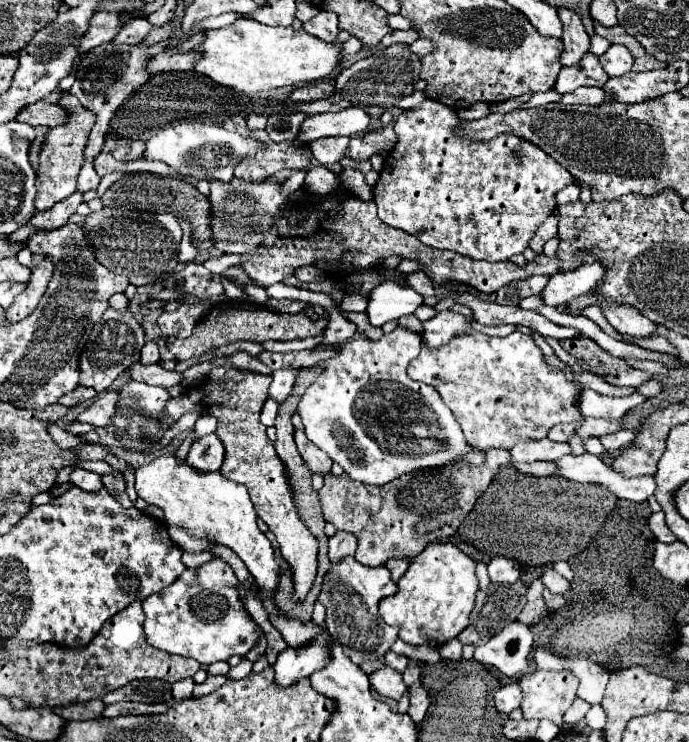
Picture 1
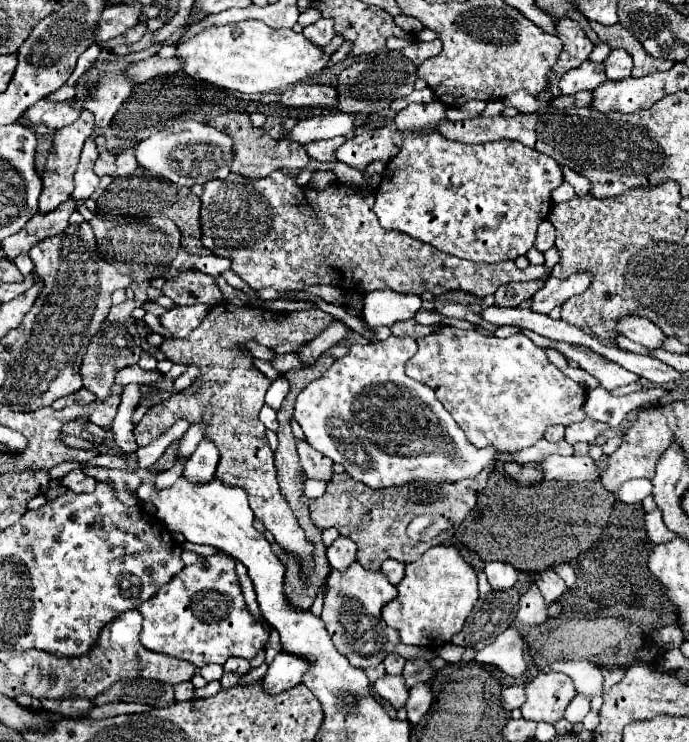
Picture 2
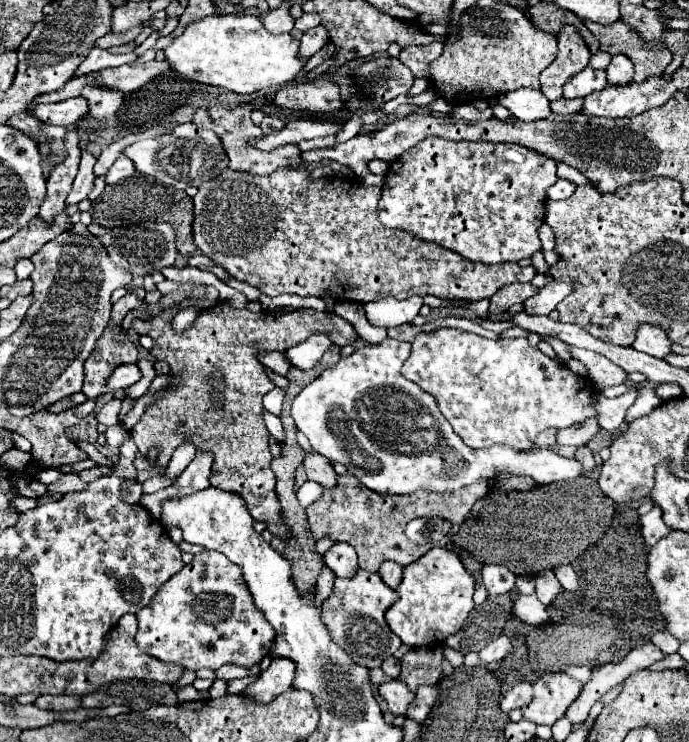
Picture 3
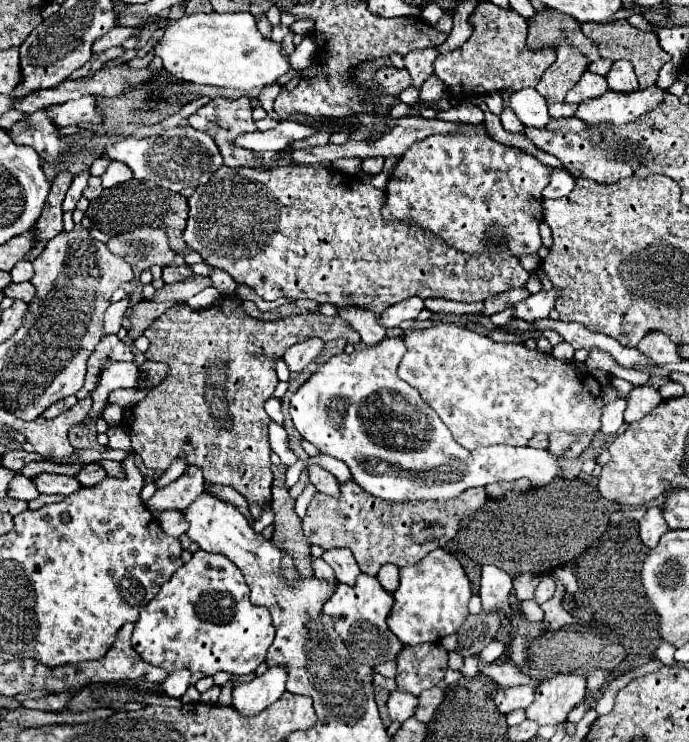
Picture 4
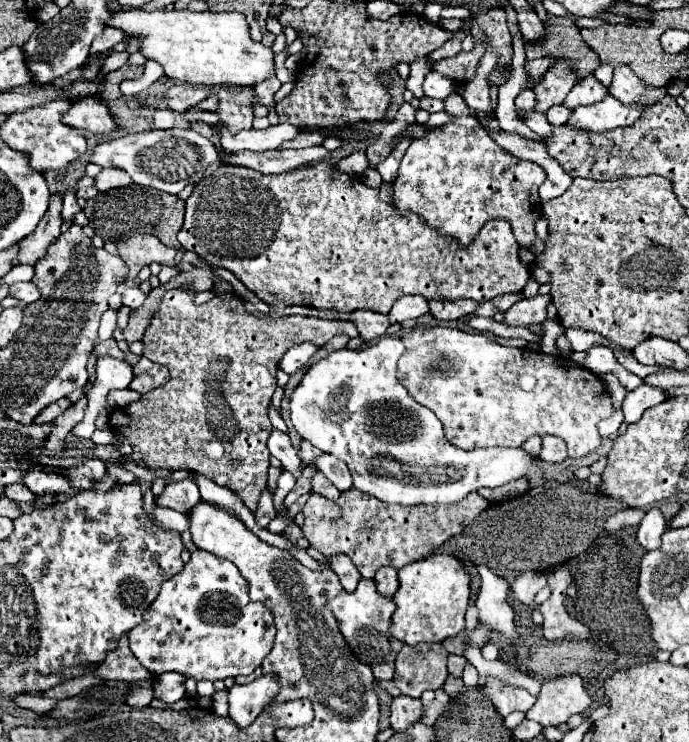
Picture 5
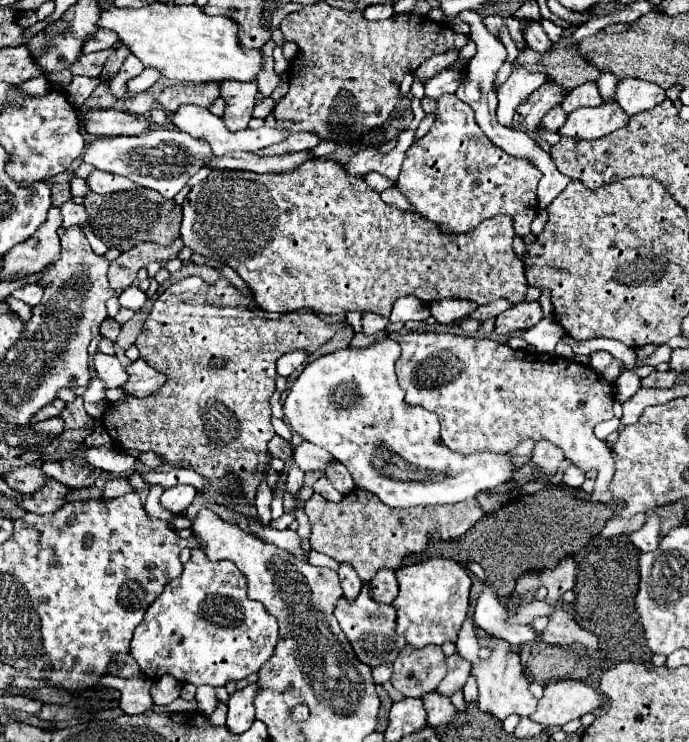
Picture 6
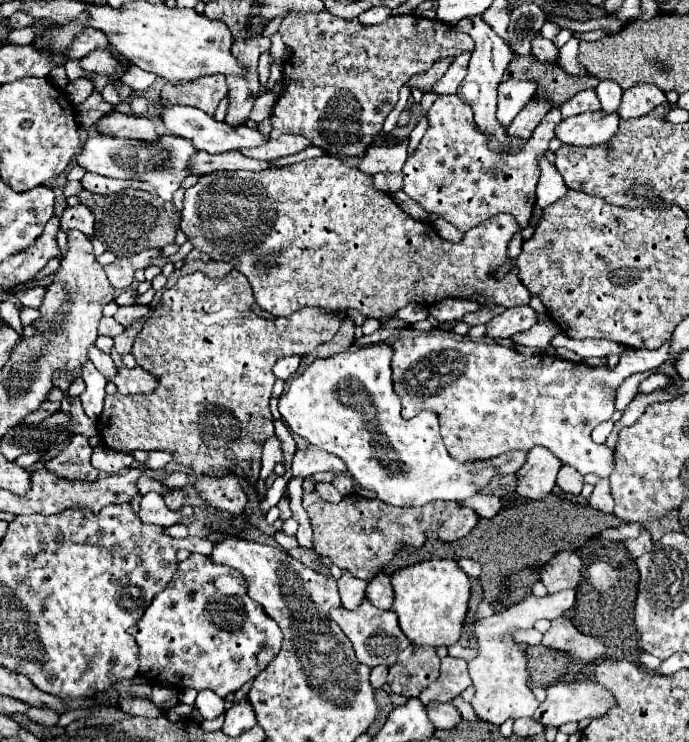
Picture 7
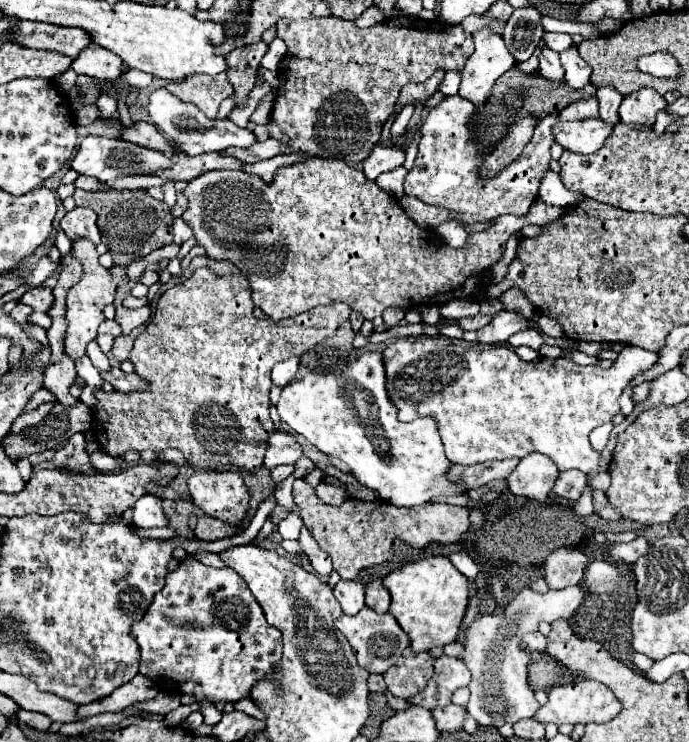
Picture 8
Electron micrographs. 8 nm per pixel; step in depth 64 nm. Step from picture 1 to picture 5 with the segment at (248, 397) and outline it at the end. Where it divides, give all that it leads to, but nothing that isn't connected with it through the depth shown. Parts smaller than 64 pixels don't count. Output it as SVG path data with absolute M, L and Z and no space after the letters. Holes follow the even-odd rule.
M188 288L166 292L158 312L144 332L142 340L146 348L142 356L156 364L164 364L170 370L170 380L164 386L144 394L138 402L128 404L120 412L114 410L110 424L128 438L134 452L144 454L146 468L198 472L212 482L234 490L250 508L250 512L256 512L260 494L268 488L270 452L266 440L272 430L268 406L276 390L278 362L282 360L284 352L296 344L314 342L324 346L336 334L348 334L354 338L358 332L350 322L322 320L314 316L290 315L278 320L260 320L246 311L244 301L234 292L224 296L217 290L215 292L214 300L204 306L194 306L194 292Z

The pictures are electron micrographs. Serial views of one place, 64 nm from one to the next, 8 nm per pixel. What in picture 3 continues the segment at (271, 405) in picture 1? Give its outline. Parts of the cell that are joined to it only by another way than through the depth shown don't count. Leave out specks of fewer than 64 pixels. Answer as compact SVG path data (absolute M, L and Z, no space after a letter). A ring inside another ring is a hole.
M268 410L262 412L262 418L264 418L264 424L266 424L268 432L270 432L278 442L282 442L282 440L284 440L284 430L282 430L282 422L280 422L280 418L274 416L274 414L270 414Z

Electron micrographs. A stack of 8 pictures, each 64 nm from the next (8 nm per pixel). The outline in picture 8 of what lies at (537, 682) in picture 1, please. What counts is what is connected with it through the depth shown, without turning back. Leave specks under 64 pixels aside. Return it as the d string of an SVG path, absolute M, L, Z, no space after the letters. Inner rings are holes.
M582 680L582 682L572 682L566 686L554 686L548 692L548 702L540 706L536 712L538 722L552 722L556 726L570 722L570 724L588 724L588 722L608 722L620 712L620 702L616 696L600 682L596 680Z

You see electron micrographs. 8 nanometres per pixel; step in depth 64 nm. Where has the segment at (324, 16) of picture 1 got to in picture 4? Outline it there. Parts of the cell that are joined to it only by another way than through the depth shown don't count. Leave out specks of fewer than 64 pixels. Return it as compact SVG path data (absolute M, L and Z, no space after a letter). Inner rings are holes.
M312 34L304 36L304 40L302 40L302 42L296 46L296 50L290 54L292 68L298 70L298 72L304 70L304 68L308 68L308 66L312 64L314 56L316 56L316 50L318 50L318 44L316 44L314 36L312 36Z

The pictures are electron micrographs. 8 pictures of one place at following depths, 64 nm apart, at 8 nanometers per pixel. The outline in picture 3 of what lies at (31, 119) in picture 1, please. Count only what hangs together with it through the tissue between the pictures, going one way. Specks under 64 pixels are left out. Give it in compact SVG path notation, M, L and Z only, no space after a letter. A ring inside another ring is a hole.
M70 98L58 104L36 104L30 114L44 124L72 126L76 120L88 114L88 102L84 98Z

